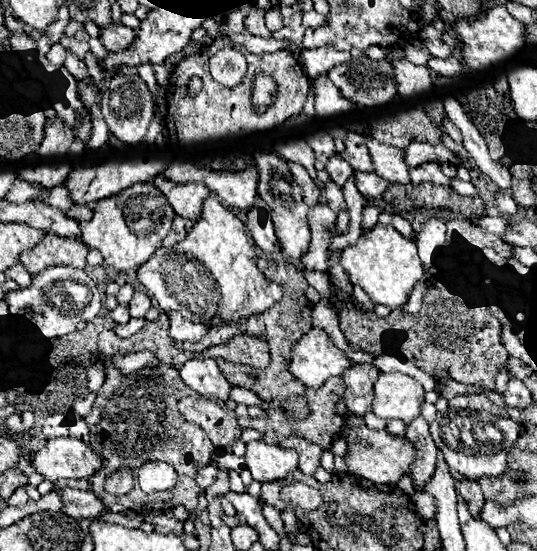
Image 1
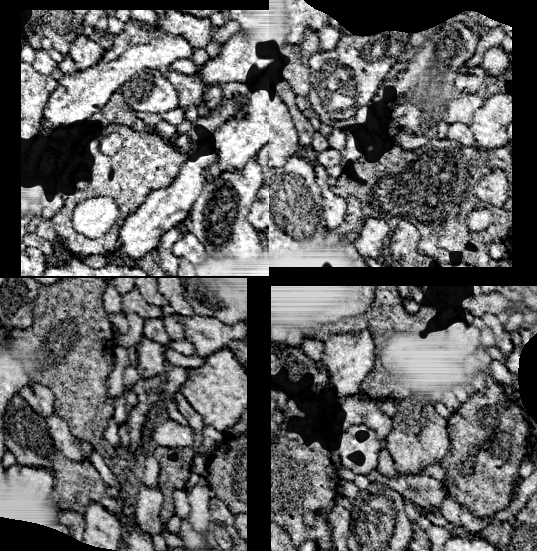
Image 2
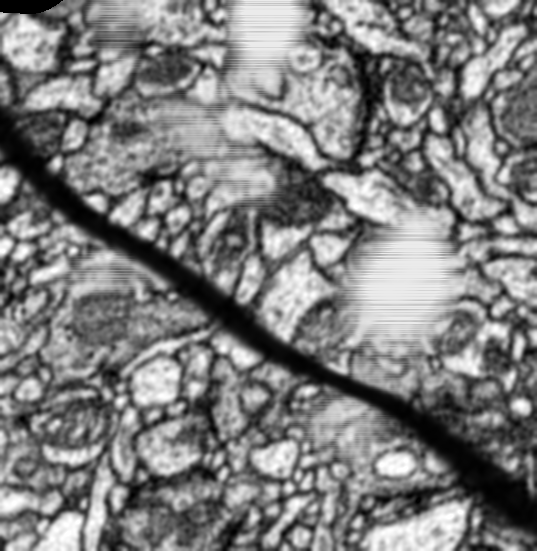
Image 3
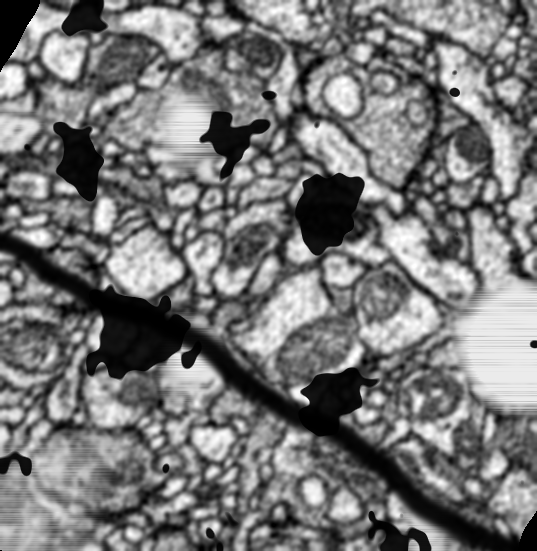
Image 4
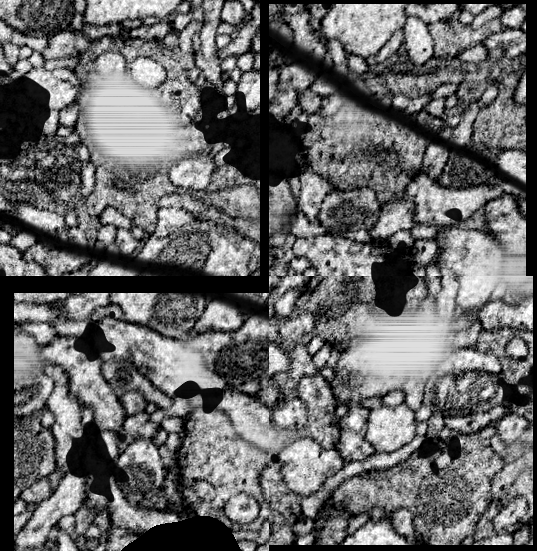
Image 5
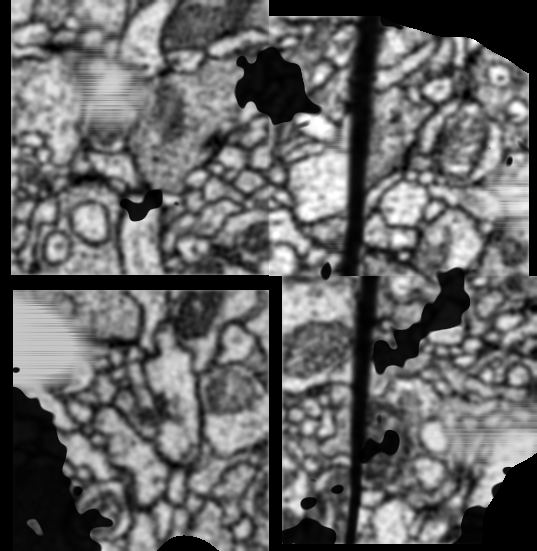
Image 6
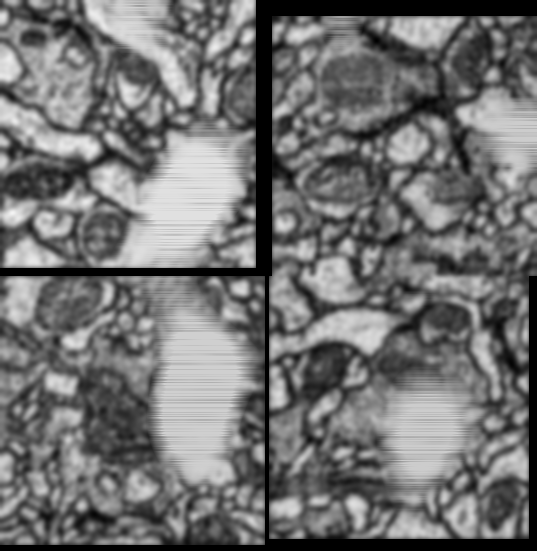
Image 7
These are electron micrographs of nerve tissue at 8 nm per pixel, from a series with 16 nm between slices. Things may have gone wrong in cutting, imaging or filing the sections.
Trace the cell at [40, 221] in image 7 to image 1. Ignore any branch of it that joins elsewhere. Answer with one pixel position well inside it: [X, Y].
[186, 200]

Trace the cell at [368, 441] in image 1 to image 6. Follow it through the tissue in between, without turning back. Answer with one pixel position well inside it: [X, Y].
[450, 246]

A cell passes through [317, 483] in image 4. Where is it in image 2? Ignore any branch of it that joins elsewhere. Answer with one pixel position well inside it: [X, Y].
[480, 218]

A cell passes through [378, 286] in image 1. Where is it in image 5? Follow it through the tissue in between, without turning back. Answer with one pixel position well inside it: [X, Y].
[366, 17]

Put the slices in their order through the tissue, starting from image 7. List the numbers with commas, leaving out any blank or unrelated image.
7, 2, 4, 6, 5, 3, 1

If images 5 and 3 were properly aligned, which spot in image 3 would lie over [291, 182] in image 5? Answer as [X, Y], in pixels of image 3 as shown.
[229, 97]

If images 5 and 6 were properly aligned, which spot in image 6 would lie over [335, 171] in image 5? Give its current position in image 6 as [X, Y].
[142, 150]

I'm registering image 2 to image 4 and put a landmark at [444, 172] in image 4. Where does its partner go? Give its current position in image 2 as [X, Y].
[167, 113]

